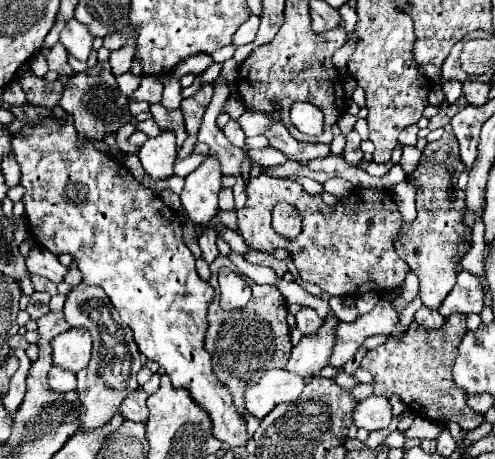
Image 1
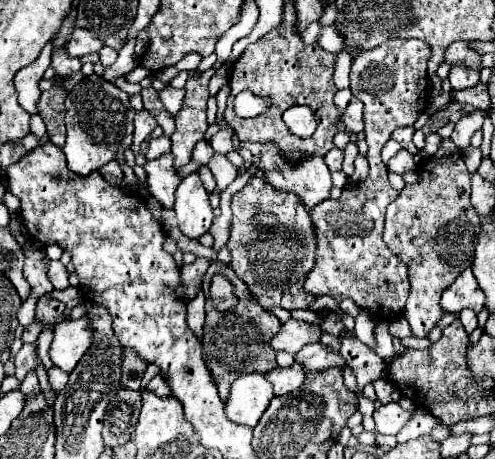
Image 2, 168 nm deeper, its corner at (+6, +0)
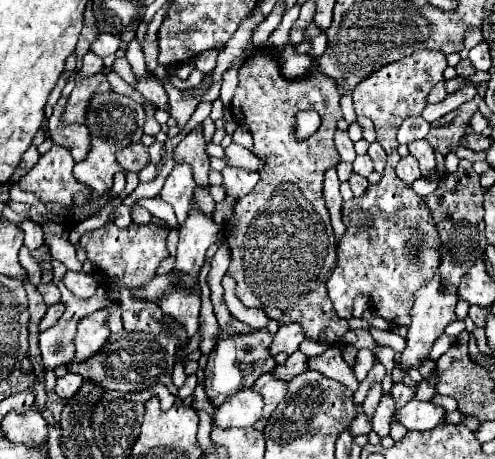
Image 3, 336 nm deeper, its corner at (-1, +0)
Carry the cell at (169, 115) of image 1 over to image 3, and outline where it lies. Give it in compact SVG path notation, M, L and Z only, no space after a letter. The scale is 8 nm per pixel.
M148 76L148 78L136 78L134 90L138 90L148 102L152 102L156 108L164 108L168 110L168 96L160 84L158 78Z

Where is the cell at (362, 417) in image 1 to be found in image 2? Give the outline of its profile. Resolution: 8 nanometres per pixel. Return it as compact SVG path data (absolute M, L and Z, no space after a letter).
M391 402L391 404L385 404L385 406L379 406L375 412L373 412L373 420L375 420L375 430L379 434L397 434L405 422L409 420L411 412L403 410L397 402Z

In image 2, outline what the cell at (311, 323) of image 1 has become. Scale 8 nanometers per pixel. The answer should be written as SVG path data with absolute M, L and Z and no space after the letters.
M287 320L281 328L281 332L273 338L271 346L275 350L285 350L289 354L297 354L303 346L319 342L319 326L299 322L299 320Z

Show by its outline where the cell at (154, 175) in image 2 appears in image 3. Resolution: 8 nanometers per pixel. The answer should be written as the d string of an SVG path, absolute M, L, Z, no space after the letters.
M176 164L174 170L170 172L170 176L166 178L160 198L166 200L174 208L178 224L182 224L188 218L188 210L190 210L192 198L194 198L194 188L196 188L196 182L192 178L190 166Z

